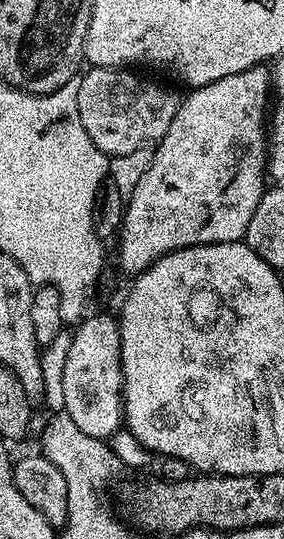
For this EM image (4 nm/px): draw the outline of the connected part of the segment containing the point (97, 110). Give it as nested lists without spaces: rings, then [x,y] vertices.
[[[91,66],[78,77],[77,110],[81,114],[81,126],[85,126],[85,134],[93,138],[97,150],[101,150],[109,158],[154,145],[163,137],[165,130],[169,130],[169,125],[173,123],[179,109],[180,93],[175,93],[173,89],[166,88],[155,80],[146,80],[135,72],[138,71]]]

